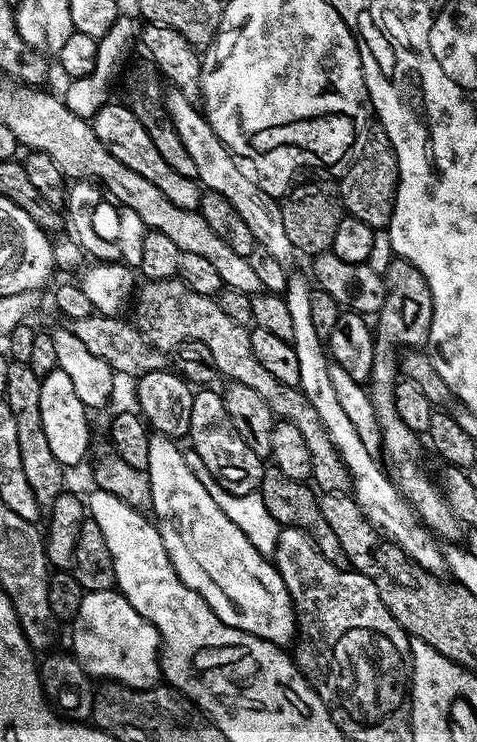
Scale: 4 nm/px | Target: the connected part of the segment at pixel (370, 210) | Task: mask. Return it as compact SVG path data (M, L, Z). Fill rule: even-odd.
M369 127L366 135L359 141L354 159L349 163L343 176L339 177L340 203L343 204L345 213L358 218L358 222L366 222L366 226L377 230L387 229L394 210L399 181L398 158L390 138L384 133L383 128Z

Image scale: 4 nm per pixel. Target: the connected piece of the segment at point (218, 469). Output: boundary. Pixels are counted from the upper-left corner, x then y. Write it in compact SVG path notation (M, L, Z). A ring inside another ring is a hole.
M201 387L195 393L187 439L192 440L190 448L202 458L206 469L230 494L250 495L259 489L266 471L265 461L242 442L242 434L234 430L234 422L230 422L230 414L226 414L224 397L215 387Z

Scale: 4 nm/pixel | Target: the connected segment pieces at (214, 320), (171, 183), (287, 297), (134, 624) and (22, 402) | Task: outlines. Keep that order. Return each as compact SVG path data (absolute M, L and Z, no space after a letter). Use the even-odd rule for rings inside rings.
M183 280L147 281L139 291L138 316L134 322L154 347L163 352L171 352L182 347L187 341L202 342L208 346L214 364L221 377L227 381L256 388L268 388L268 380L274 376L263 369L262 362L254 355L253 346L250 344L250 330L232 318L229 318L220 308L215 297L198 294L190 290Z
M123 103L105 104L95 116L91 117L90 123L94 134L102 142L102 146L106 146L106 150L110 150L110 154L114 154L118 162L130 166L134 174L142 174L146 182L154 182L154 186L158 186L158 190L162 190L162 194L166 194L166 198L170 198L174 206L182 206L191 212L199 209L202 195L201 185L196 180L182 178L182 174L178 174L163 160L162 154L158 154L156 141L142 126L142 122L138 122L138 118L134 118L134 114L129 108L124 107Z
M289 275L288 290L283 293L286 306L290 306L290 318L294 321L294 338L291 341L294 354L298 354L299 390L310 400L314 409L318 410L322 426L326 428L336 452L348 468L352 497L363 509L370 523L381 533L386 536L388 534L391 537L389 539L417 565L431 574L443 575L447 571L443 551L436 548L429 536L431 533L418 521L412 506L389 473L385 469L383 471L379 461L365 449L362 438L358 438L358 430L354 430L354 425L350 422L350 417L344 413L342 406L338 406L338 394L330 382L330 358L320 332L314 330L314 318L310 314L310 298L314 288L309 277L304 276Z
M119 590L84 592L80 600L80 617L72 624L72 648L80 665L93 678L104 682L124 684L128 688L155 688L161 679L160 671L160 635L158 630L146 618L142 618L134 606Z
M9 363L3 395L18 422L18 450L22 453L22 470L26 473L26 482L30 482L30 490L34 490L34 498L41 509L47 510L51 508L54 498L58 498L66 490L66 469L58 462L58 458L54 458L54 453L46 443L46 430L42 430L42 410L38 406L38 401L42 399L40 382L41 377L30 370L28 363Z

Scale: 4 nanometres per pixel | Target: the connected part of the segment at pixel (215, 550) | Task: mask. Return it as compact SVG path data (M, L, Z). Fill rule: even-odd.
M154 432L149 435L148 441L150 462L146 475L152 495L150 510L156 514L154 523L160 530L166 554L178 578L182 578L187 588L197 592L208 603L210 610L214 610L214 614L218 614L218 618L226 622L226 626L234 626L246 634L254 634L272 644L291 645L298 636L296 607L292 605L286 582L282 582L282 574L278 574L275 563L256 550L242 529L239 529L214 502L209 491L202 486L197 475L187 465L185 449L179 448L180 444L175 439Z

